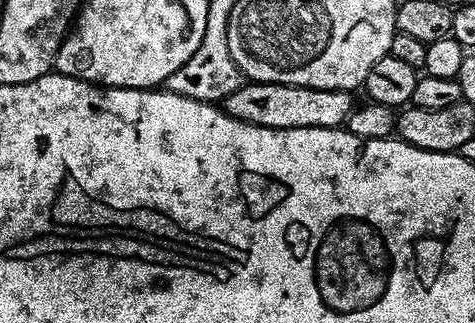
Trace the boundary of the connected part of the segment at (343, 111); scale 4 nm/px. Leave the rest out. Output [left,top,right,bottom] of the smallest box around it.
[223,82,355,128]

